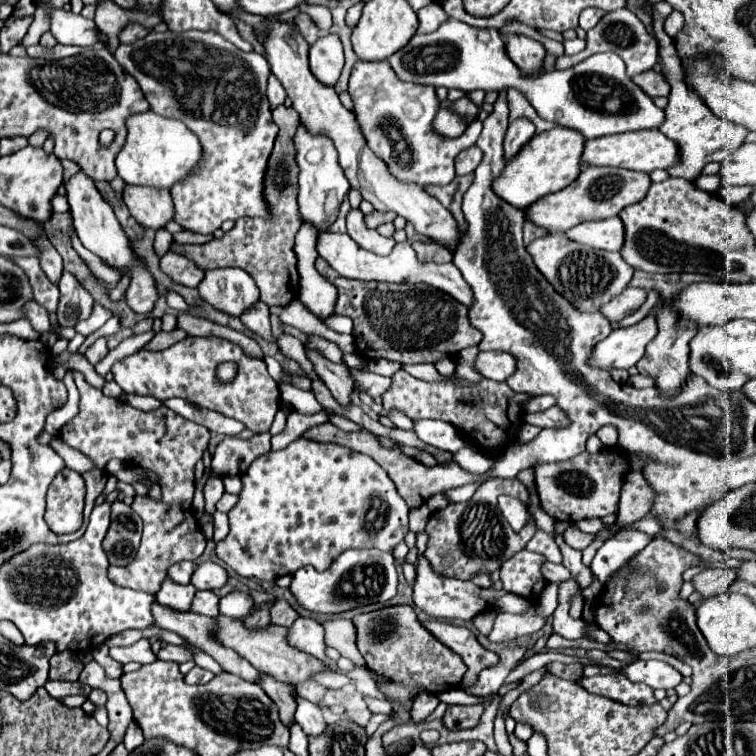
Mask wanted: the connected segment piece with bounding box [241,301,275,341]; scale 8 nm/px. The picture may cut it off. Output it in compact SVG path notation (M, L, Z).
M257 301L253 307L245 309L241 313L241 321L245 327L255 331L263 339L275 341L275 337L271 337L271 327L269 327L269 305L265 305L263 301Z

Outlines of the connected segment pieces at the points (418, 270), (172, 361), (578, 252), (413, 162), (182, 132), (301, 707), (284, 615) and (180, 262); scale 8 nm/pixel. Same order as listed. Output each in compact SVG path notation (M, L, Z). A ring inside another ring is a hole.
M319 233L317 237L317 251L319 255L343 277L351 279L361 279L361 281L387 281L387 283L425 283L432 287L449 293L457 301L461 301L465 307L473 305L473 291L463 279L461 271L453 263L435 264L419 263L415 257L413 247L405 241L395 245L393 253L389 257L377 257L371 251L361 249L347 233Z
M187 337L163 351L143 349L113 365L111 373L125 393L151 395L159 401L181 397L237 419L253 433L269 431L273 417L279 411L279 399L275 399L279 397L279 385L271 379L265 361L245 355L239 345L221 337ZM223 361L235 361L239 365L237 377L229 385L219 385L215 381L215 367Z
M549 233L541 239L535 239L533 243L527 245L527 251L533 257L537 269L555 287L555 291L563 295L575 309L587 313L601 311L601 305L609 303L629 285L635 271L631 265L625 265L621 253L583 247L581 243L575 243L569 237L565 237L565 233L559 235Z
M357 61L349 77L349 95L353 99L355 119L369 149L385 161L395 179L401 183L415 183L421 189L453 181L455 157L463 149L473 147L481 133L481 121L473 121L461 137L451 139L439 135L433 129L433 119L441 105L435 87L399 81L387 61Z
M153 111L129 117L127 143L117 155L119 177L129 185L147 185L155 189L171 189L187 179L203 161L201 141L179 121L165 119Z
M295 695L295 701L297 701L295 721L303 727L303 731L305 731L307 735L323 733L327 723L325 723L325 719L323 719L323 715L321 715L321 709L319 709L315 703L311 703L311 701L307 701L307 699L299 697L299 695Z
M279 599L271 609L271 623L277 623L277 625L291 627L297 617L299 617L299 613L285 599Z
M167 251L163 257L161 257L161 263L159 263L161 271L165 275L169 275L175 283L179 285L185 285L185 287L197 287L201 277L203 277L203 271L197 269L197 265L193 265L193 261L189 261L187 257L181 257L181 255L175 255L173 251Z

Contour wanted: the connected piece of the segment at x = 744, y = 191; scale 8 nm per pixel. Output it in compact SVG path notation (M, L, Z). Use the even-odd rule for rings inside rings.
M723 187L719 191L719 195L723 201L729 201L729 205L737 205L745 197L749 197L749 193L753 193L753 191L755 191L755 187Z

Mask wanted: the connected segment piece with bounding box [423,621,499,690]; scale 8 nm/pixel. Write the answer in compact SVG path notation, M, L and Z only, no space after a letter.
M429 621L423 623L443 645L447 645L449 649L453 649L457 655L461 655L461 659L465 661L467 669L467 677L463 679L461 687L474 685L477 681L477 673L483 667L493 667L499 663L499 657L487 649L483 649L475 635L467 629L467 627L459 627L459 625L449 625L449 623L439 623L439 621Z

